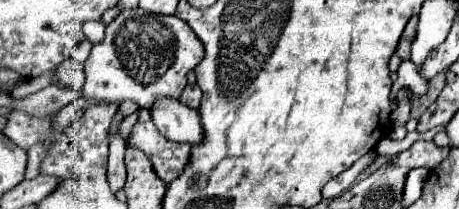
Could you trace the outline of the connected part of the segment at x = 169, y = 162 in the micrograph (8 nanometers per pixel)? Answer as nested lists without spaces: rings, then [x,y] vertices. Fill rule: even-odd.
[[[152,121],[148,123],[136,123],[128,135],[128,145],[144,151],[148,159],[152,161],[152,167],[156,175],[170,183],[172,179],[180,177],[190,155],[188,143],[174,143],[170,139],[164,139]]]

